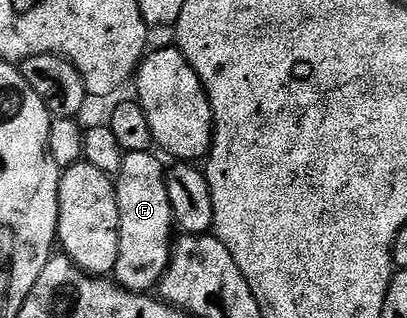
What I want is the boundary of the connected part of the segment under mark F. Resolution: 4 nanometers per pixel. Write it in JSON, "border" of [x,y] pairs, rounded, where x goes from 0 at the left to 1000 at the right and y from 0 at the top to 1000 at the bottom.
{"border":[[[371,475],[317,478],[307,487],[292,547],[280,560],[290,673],[295,676],[295,758],[290,761],[290,824],[280,858],[283,890],[314,918],[371,921],[391,896],[403,852],[423,808],[428,764],[428,695],[418,660],[418,610],[408,610],[405,519],[393,519],[396,494],[373,491]]]}

